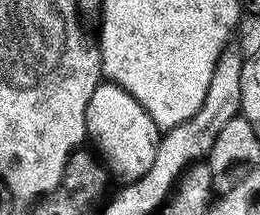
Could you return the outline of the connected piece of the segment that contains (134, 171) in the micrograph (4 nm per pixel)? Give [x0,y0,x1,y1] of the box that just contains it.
[87,84,161,184]

